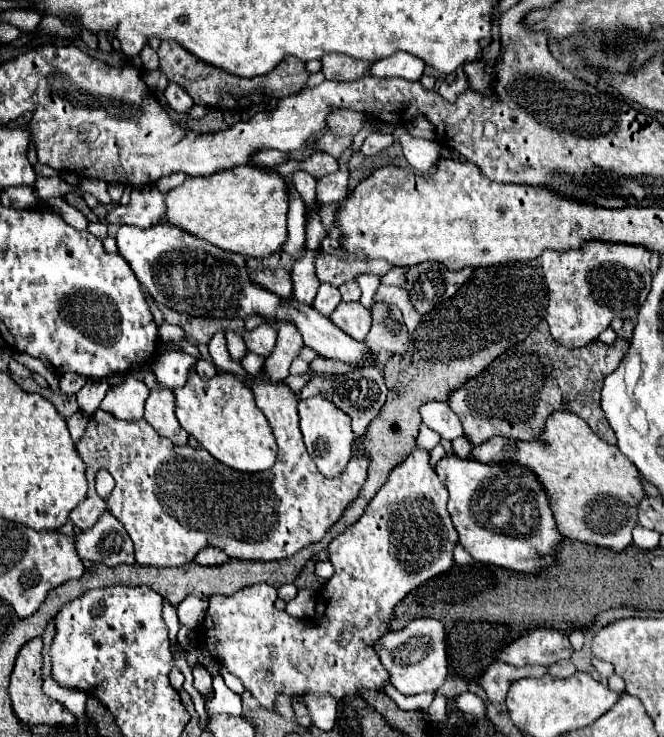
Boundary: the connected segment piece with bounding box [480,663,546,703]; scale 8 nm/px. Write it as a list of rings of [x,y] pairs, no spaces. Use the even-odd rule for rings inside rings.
[[[492,663],[480,675],[480,687],[484,689],[490,703],[504,703],[510,685],[522,677],[542,677],[546,675],[546,667],[542,665],[524,665],[512,667],[506,663]]]

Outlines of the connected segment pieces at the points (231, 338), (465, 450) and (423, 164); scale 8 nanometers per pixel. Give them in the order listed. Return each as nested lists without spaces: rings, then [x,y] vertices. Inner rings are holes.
[[[228,331],[228,333],[226,333],[226,347],[228,347],[228,353],[230,353],[230,357],[232,357],[234,361],[240,361],[242,355],[248,353],[248,349],[246,349],[244,339],[242,339],[240,333]]]
[[[458,437],[458,439],[454,439],[454,441],[452,441],[452,449],[454,449],[454,453],[456,453],[458,457],[468,457],[468,455],[470,455],[472,445],[468,443],[468,439],[466,439],[466,437]]]
[[[404,127],[396,129],[392,133],[396,137],[396,141],[402,143],[402,151],[406,161],[420,173],[426,173],[432,169],[432,165],[440,159],[440,145],[436,141],[428,141],[428,139],[416,139],[412,137]]]

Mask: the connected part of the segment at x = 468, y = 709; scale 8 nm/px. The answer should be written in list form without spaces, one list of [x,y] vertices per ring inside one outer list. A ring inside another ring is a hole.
[[[462,693],[454,699],[454,705],[456,709],[464,711],[464,713],[472,713],[476,715],[476,719],[486,719],[486,707],[484,707],[484,701],[474,695],[474,693]]]

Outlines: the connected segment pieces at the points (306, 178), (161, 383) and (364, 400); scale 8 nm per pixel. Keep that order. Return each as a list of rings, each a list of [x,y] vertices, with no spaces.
[[[296,171],[292,175],[292,183],[294,183],[294,187],[300,193],[304,203],[308,203],[312,207],[318,207],[318,201],[316,201],[316,179],[308,171]]]
[[[168,351],[154,363],[154,377],[160,389],[176,389],[186,383],[186,353]]]
[[[362,367],[362,369],[348,371],[346,375],[330,375],[330,377],[314,375],[314,379],[300,391],[300,399],[306,399],[308,395],[310,397],[324,395],[326,399],[330,399],[338,409],[342,409],[350,417],[350,425],[356,439],[362,439],[368,431],[370,421],[380,413],[386,401],[386,385],[378,367]]]

